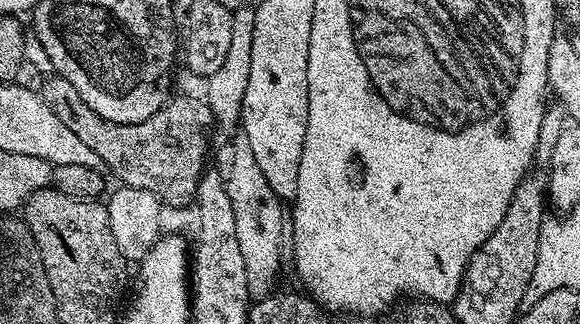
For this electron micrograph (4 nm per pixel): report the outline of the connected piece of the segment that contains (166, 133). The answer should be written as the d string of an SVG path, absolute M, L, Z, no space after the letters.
M51 77L42 86L44 99L54 109L54 117L62 121L62 125L68 126L80 140L86 149L94 149L98 153L101 164L109 167L120 178L119 182L126 187L134 189L146 189L154 193L167 206L182 206L189 204L196 194L196 186L200 183L202 166L200 167L200 114L205 114L206 104L203 98L195 99L192 95L180 95L169 98L162 110L154 113L154 117L146 117L146 121L138 121L134 125L122 125L114 121L106 121L78 97L74 85L70 81L59 77Z

